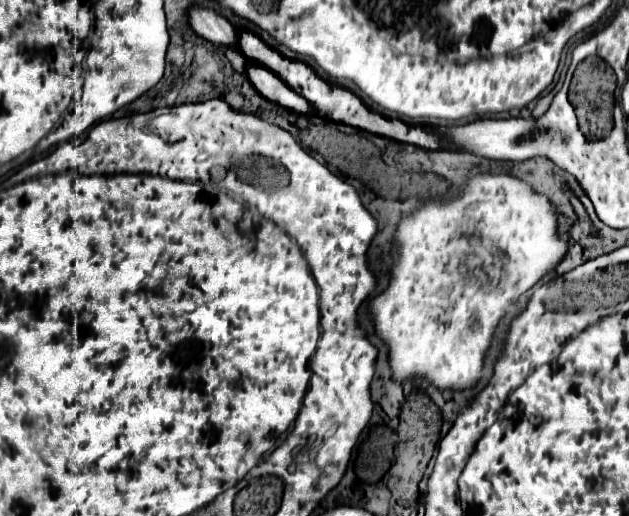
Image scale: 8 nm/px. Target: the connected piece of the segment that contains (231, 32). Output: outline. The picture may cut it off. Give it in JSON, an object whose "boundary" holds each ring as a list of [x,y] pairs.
{"boundary":[[[192,8],[190,12],[190,26],[194,32],[216,46],[236,48],[238,44],[238,30],[218,12],[208,8]]]}

